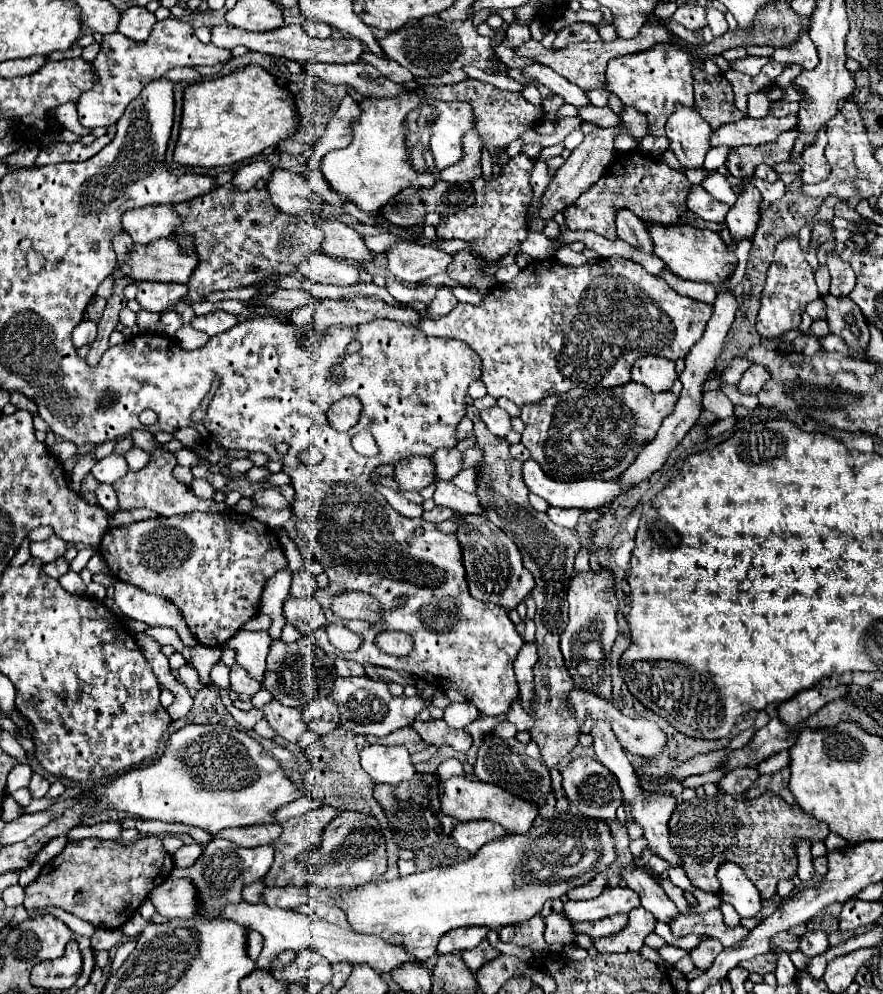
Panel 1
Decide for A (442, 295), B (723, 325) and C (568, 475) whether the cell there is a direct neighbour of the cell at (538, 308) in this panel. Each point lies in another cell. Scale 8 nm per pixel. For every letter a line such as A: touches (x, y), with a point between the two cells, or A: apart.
A: touches (440, 316)
B: touches (703, 332)
C: touches (573, 389)

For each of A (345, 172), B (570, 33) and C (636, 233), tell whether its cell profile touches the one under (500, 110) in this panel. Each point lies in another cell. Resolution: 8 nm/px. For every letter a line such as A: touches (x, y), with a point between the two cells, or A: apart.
A: touches (451, 100)
B: apart
C: apart

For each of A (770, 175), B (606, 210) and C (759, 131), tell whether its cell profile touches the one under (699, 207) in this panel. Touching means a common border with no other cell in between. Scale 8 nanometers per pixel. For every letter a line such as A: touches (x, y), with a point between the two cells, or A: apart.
A: apart
B: touches (688, 207)
C: apart

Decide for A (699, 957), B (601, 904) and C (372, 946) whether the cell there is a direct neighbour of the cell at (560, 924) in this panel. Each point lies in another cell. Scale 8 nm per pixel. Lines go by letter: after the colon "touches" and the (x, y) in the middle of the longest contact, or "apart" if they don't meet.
A: apart
B: touches (567, 917)
C: apart

